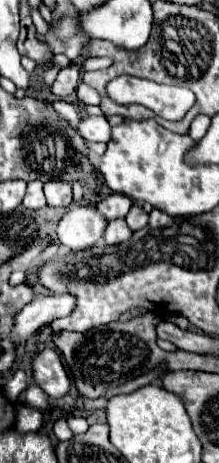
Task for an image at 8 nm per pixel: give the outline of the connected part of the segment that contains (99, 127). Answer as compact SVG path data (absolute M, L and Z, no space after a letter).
M87 115L79 121L79 133L87 141L103 141L107 143L111 137L111 125L105 115Z

